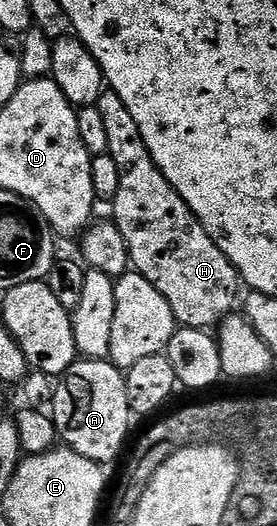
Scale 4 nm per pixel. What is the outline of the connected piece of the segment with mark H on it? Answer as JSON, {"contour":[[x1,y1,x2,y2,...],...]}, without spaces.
{"contour":[[105,91,95,106,98,111,102,111,102,120,106,126,107,153,112,156,114,164,118,167,118,195,110,203,110,209,114,224,118,231,122,231,122,239,126,239,131,268,141,273,159,291,162,299,170,303,170,311,177,326,215,330,220,322,235,310,232,309,235,305,237,308,238,298,241,296,240,289,242,290,239,271,232,266,230,259,226,259,226,255,222,255,222,251,214,243,214,239,210,239,192,208,185,203,182,195,178,195,166,175,162,175,150,151,146,151,146,143,142,143,142,131,138,131,138,123,134,123,126,103,122,103,116,93]]}

